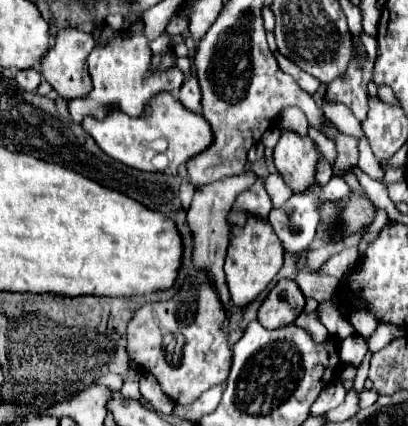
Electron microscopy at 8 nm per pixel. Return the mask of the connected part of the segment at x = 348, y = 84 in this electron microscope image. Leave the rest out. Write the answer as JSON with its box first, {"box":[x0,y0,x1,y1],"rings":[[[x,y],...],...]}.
{"box":[326,47,372,119],"rings":[[[354,47],[346,73],[328,85],[326,95],[348,105],[358,119],[364,119],[368,113],[368,83],[372,79],[372,67],[372,59],[360,57],[360,51]]]}

